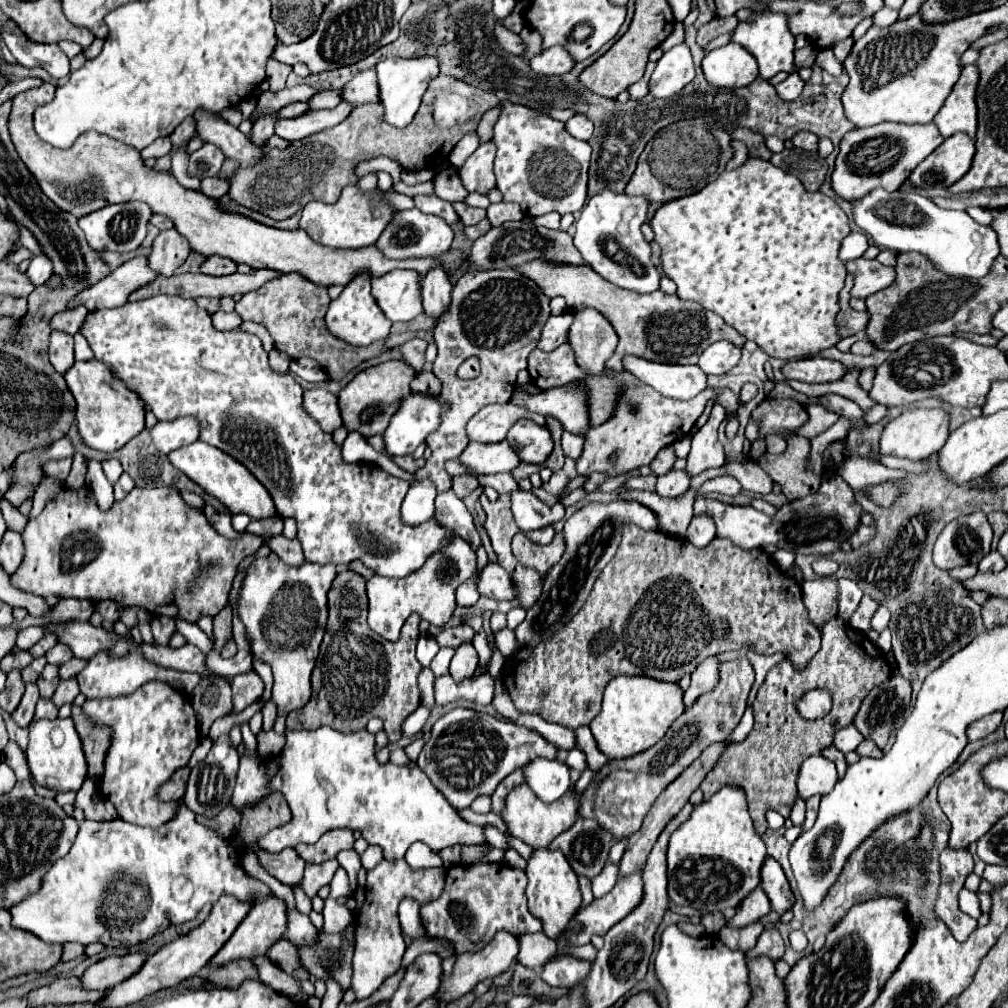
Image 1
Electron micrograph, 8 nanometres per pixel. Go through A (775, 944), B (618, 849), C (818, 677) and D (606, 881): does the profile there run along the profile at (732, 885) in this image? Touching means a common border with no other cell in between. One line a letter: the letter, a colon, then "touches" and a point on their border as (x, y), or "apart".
A: apart
B: apart
C: touches (746, 805)
D: apart

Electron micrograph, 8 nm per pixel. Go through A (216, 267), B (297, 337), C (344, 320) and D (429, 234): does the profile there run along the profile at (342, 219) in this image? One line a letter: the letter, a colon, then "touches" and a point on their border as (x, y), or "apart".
A: apart
B: apart
C: apart
D: touches (386, 227)

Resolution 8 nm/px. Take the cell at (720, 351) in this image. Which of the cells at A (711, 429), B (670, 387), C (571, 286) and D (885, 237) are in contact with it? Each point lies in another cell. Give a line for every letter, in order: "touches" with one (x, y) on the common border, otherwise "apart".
A: apart
B: touches (701, 369)
C: touches (718, 341)
D: apart

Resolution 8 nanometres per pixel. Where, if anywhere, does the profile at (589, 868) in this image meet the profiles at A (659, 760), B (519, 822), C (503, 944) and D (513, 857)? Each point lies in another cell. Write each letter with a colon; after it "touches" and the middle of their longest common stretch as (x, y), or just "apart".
A: touches (599, 825)
B: touches (563, 831)
C: apart
D: apart

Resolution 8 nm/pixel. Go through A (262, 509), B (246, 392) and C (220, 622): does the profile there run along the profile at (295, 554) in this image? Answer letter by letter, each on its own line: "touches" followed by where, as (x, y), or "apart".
A: apart
B: touches (301, 548)
C: apart

